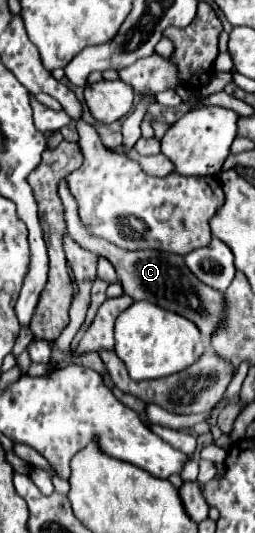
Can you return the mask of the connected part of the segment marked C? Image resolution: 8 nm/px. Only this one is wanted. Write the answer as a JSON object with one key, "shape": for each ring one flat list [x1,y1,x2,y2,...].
{"shape":[[65,178,59,182,59,198,61,198,63,208,65,208,65,224,67,224,67,230,69,230,71,238,75,238,75,242,81,242,81,246,85,250,91,250,97,256,103,254,115,266,117,276,119,276,127,296,131,296,135,302,145,300,145,302,157,304,165,310,183,314,185,318,195,322,195,326,199,326,199,332,203,334,203,340,211,338,211,330,215,330,215,322,219,322,219,308,223,306,223,298,217,290,211,290,207,284,199,282,191,274,191,270,187,270,187,266,183,262,183,256,161,252,161,250,135,250,135,252,121,250,115,244,107,242,105,238,93,236,91,230,79,218,77,202,75,202,73,194,69,192,69,186,67,186]]}

